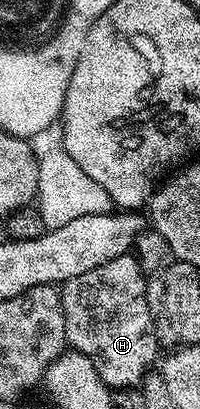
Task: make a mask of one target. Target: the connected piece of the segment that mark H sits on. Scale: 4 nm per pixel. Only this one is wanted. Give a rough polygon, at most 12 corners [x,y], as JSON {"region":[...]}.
{"region":[[137,256],[60,289],[69,348],[118,391],[160,338]]}

